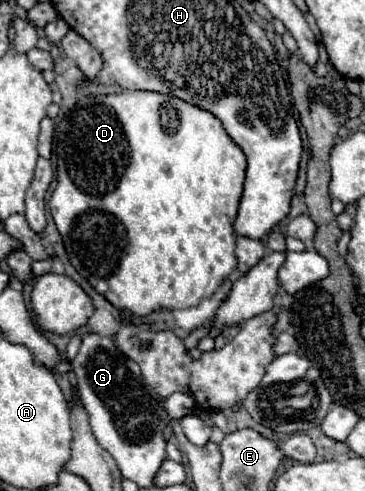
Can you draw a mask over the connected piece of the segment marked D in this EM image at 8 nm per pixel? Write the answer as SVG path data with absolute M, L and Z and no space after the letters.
M122 91L122 93L116 93L116 95L88 95L88 97L80 97L76 101L76 105L64 115L64 119L58 123L56 127L56 155L58 155L58 185L52 193L52 199L50 199L50 213L56 221L56 227L64 239L64 247L68 251L68 257L70 257L70 263L74 265L74 269L90 281L90 285L100 293L104 295L112 305L116 305L118 309L126 309L130 311L132 315L148 315L160 307L166 307L166 309L186 309L186 307L194 307L198 305L204 297L210 297L216 287L230 275L234 273L236 269L236 255L234 255L234 249L236 249L236 235L232 231L232 225L236 221L236 211L238 211L238 205L240 205L240 195L244 191L244 167L248 165L246 159L244 159L244 151L240 151L240 147L236 143L232 143L232 137L224 131L220 119L216 119L216 115L212 115L210 111L198 107L198 105L190 105L174 95L168 95L168 93L154 93L154 91Z

